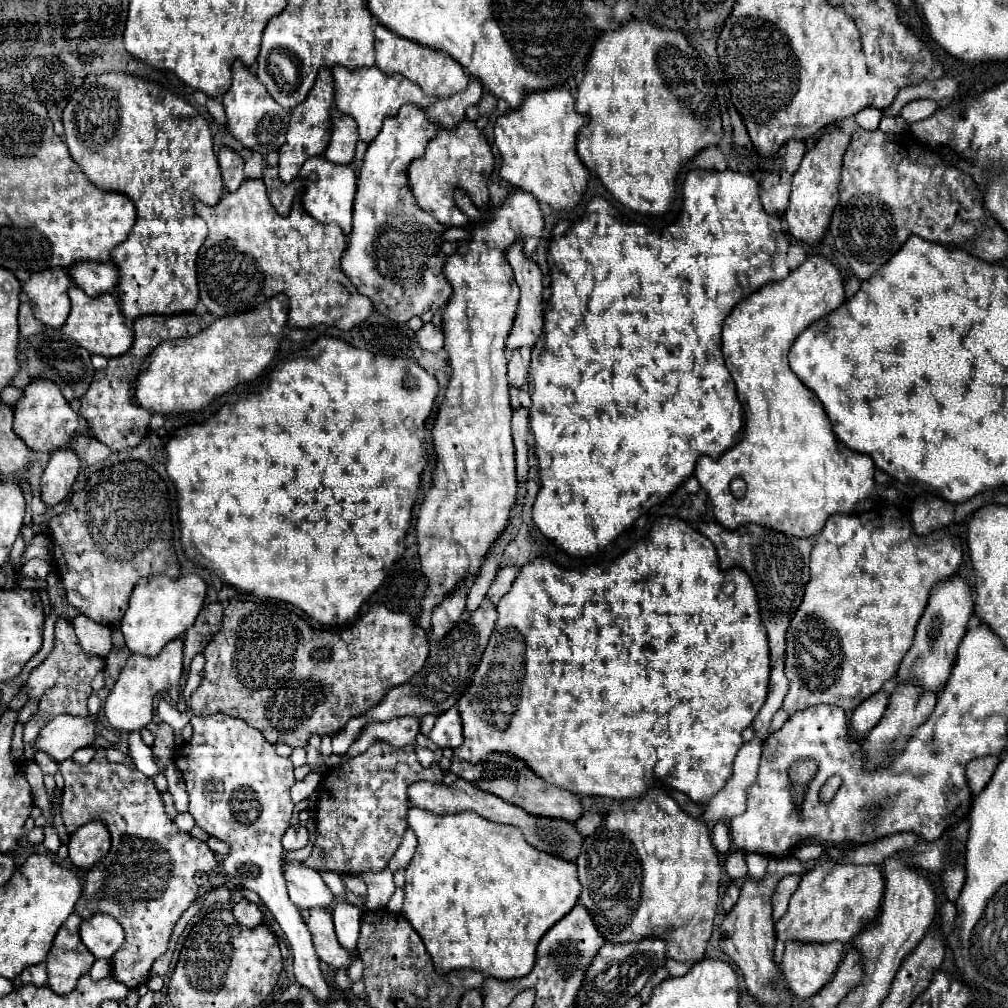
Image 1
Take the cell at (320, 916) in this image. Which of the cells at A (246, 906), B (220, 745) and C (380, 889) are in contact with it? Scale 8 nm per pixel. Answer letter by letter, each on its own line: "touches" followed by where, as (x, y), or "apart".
A: apart
B: touches (311, 936)
C: apart

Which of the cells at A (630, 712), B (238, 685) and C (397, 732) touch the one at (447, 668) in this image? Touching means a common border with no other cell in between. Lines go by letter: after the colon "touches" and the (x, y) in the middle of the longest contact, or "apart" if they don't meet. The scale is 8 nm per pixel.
A: touches (481, 656)
B: touches (387, 692)
C: touches (370, 723)

